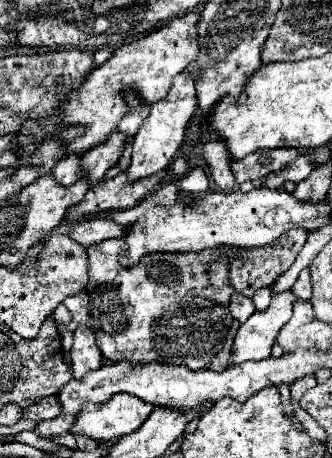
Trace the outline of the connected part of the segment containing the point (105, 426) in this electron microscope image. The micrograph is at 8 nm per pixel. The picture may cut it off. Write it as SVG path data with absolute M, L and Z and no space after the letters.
M118 394L114 400L108 400L104 408L82 408L78 424L74 424L74 434L86 434L96 442L110 442L136 432L152 410L152 404L136 396Z

